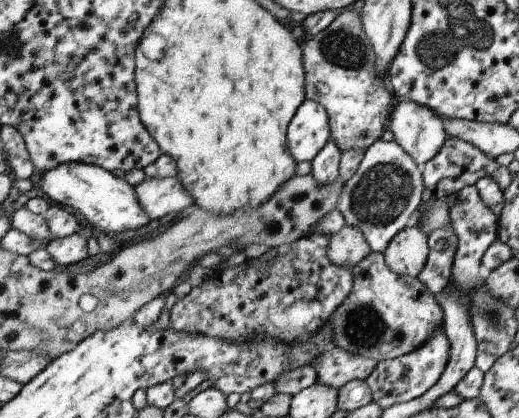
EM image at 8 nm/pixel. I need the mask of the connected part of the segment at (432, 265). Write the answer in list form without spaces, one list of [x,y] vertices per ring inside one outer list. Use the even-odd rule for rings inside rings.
[[[451,225],[428,235],[429,255],[425,267],[416,277],[437,295],[449,283],[458,239]]]

